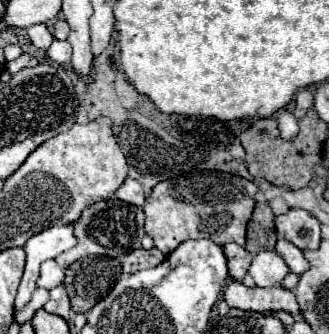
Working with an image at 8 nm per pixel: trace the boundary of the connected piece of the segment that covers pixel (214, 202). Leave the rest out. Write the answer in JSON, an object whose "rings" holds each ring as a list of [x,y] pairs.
{"rings":[[[200,172],[184,176],[184,180],[160,182],[154,186],[152,196],[144,204],[146,234],[164,256],[188,238],[208,238],[216,244],[236,242],[244,246],[246,224],[254,210],[256,192],[258,186],[254,182],[224,172]]]}

